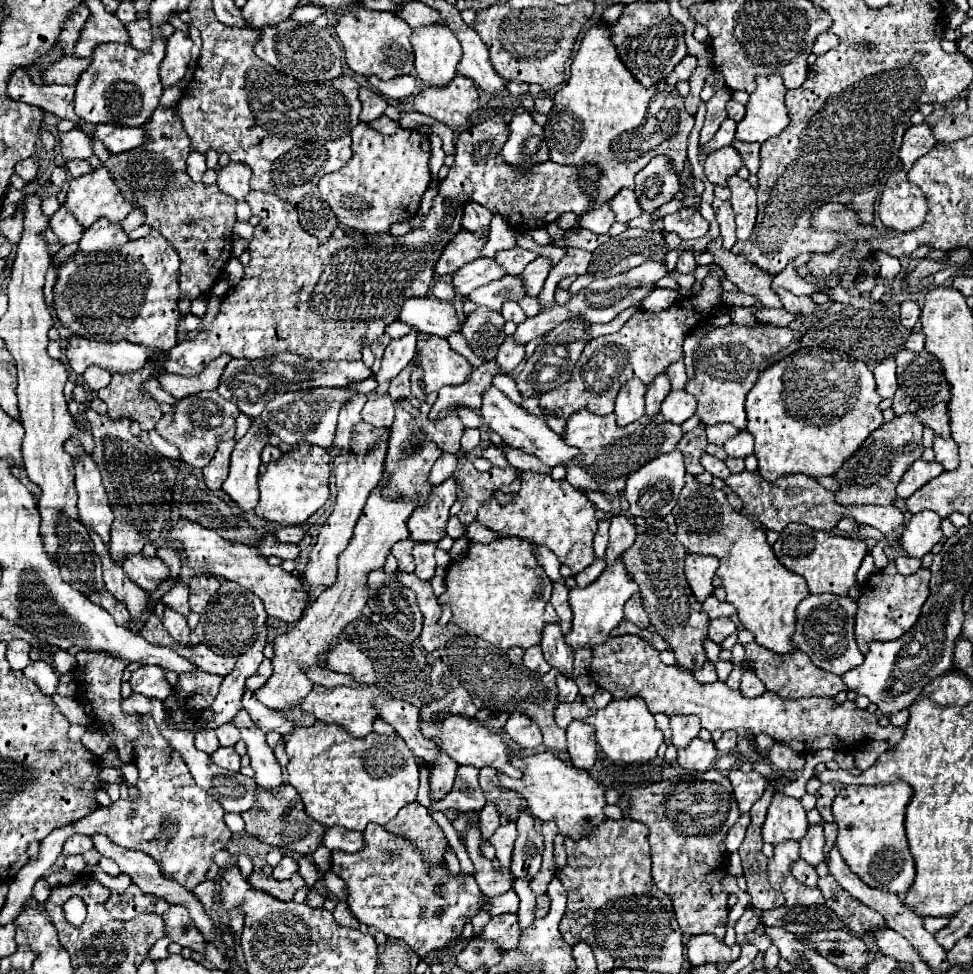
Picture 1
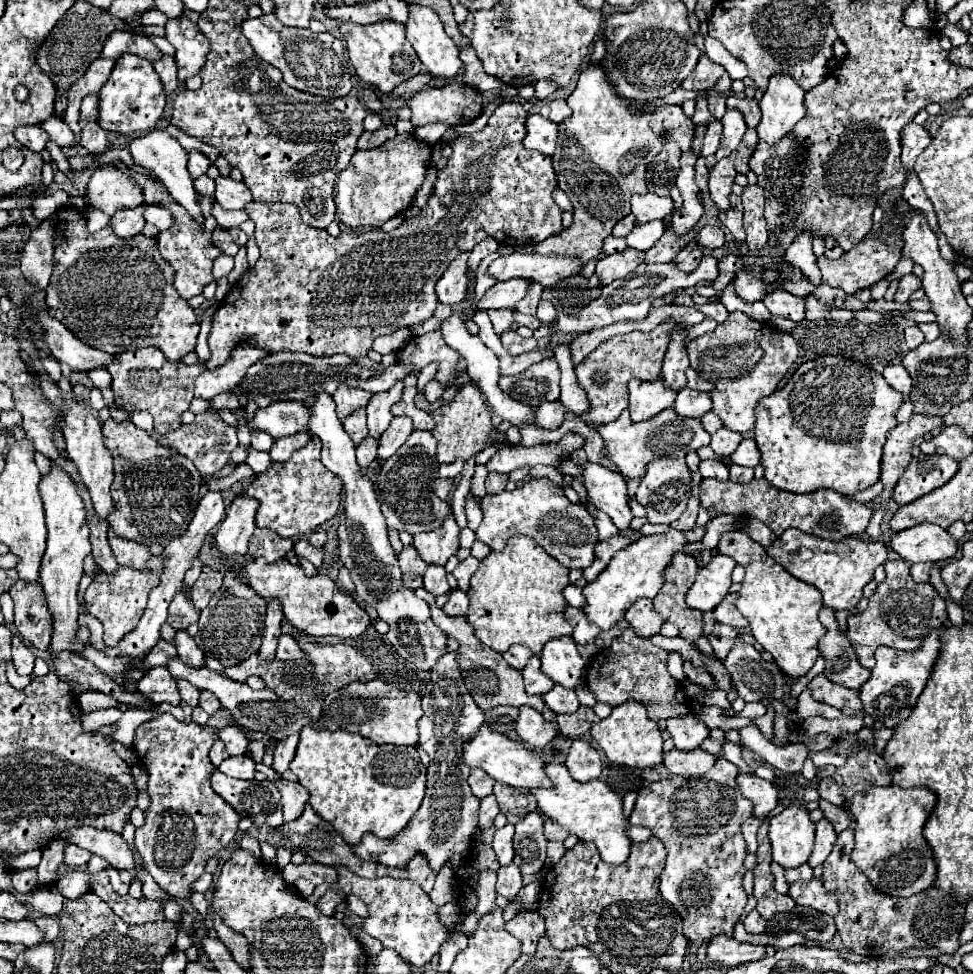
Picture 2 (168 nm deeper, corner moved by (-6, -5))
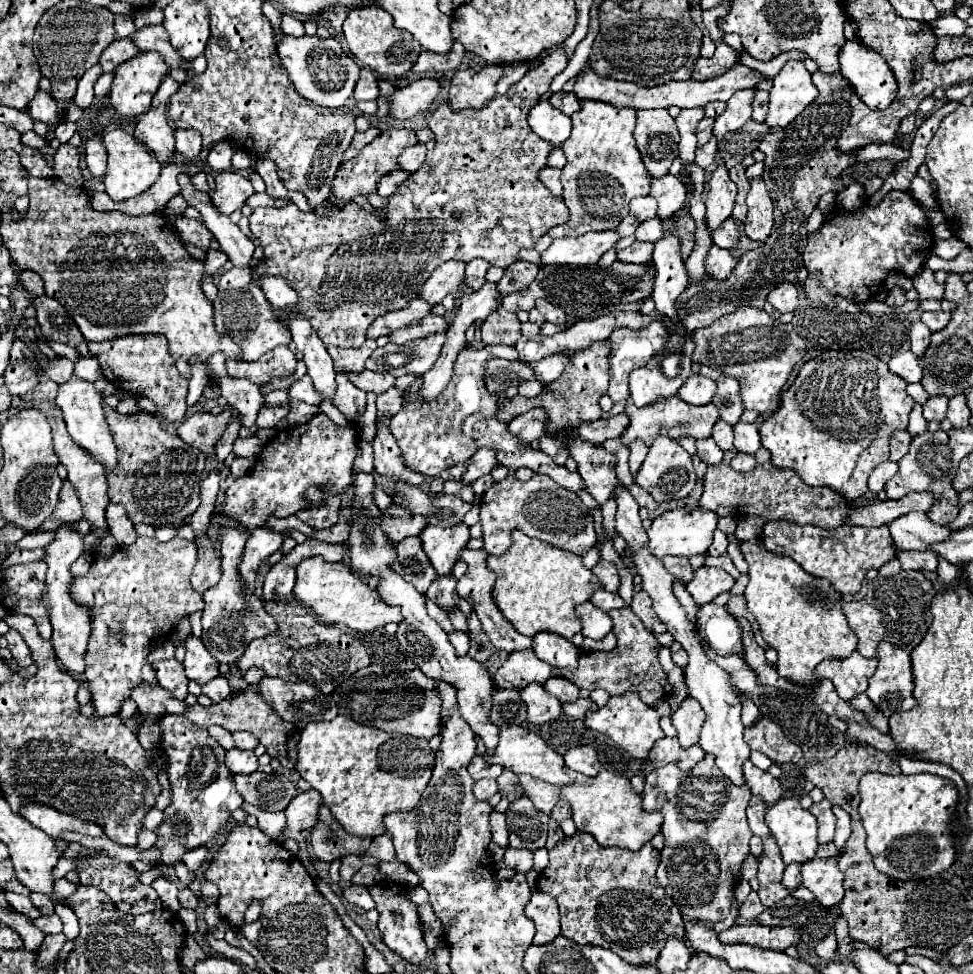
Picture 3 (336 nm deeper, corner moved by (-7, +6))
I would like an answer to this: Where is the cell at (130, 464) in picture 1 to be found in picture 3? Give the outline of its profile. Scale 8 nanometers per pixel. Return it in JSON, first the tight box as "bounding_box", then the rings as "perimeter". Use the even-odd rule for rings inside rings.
{"bounding_box":[106,409,206,527],"perimeter":[[[106,409],[106,421],[118,447],[118,467],[106,475],[110,501],[126,507],[132,523],[166,527],[188,521],[200,505],[200,481],[206,467],[204,455],[186,445],[178,435],[164,431],[156,415],[120,415],[114,409]]]}

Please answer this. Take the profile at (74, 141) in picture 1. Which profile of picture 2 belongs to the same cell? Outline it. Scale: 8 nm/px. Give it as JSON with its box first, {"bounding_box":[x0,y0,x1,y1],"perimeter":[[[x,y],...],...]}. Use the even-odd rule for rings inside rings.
{"bounding_box":[41,116,75,148],"perimeter":[[[49,116],[47,120],[41,122],[41,128],[49,134],[49,140],[53,140],[55,144],[59,144],[61,148],[71,148],[75,136],[73,136],[73,132],[69,130],[69,126],[61,118]]]}

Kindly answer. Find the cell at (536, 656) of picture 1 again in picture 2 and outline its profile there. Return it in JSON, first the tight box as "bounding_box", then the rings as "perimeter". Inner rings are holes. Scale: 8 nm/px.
{"bounding_box":[521,656,553,694],"perimeter":[[[531,656],[529,662],[525,664],[525,668],[521,670],[523,674],[523,682],[525,682],[525,692],[527,694],[547,694],[553,688],[553,680],[549,680],[543,672],[541,672],[541,662],[537,656]]]}

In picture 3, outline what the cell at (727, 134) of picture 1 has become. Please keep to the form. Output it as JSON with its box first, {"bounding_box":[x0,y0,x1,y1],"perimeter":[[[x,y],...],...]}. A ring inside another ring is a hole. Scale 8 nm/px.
{"bounding_box":[714,89,754,141],"perimeter":[[[744,89],[742,93],[734,93],[726,103],[726,109],[714,123],[714,137],[722,141],[728,133],[738,131],[752,115],[752,97],[754,89]]]}

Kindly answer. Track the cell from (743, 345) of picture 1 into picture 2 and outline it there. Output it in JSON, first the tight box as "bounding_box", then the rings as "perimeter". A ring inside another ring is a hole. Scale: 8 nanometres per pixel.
{"bounding_box":[687,312,797,434],"perimeter":[[[733,312],[723,324],[717,324],[713,332],[707,332],[687,344],[689,358],[691,358],[691,368],[701,376],[701,378],[713,378],[715,380],[715,390],[711,392],[713,400],[713,412],[725,422],[729,430],[735,430],[739,434],[749,434],[755,426],[755,406],[761,398],[773,394],[789,370],[789,366],[797,360],[797,342],[791,334],[779,332],[771,328],[767,322],[757,322],[749,318],[745,312]]]}

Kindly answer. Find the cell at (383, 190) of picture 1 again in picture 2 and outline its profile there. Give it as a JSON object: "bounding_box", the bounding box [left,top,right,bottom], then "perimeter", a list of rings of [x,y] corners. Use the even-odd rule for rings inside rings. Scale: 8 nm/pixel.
{"bounding_box":[335,134,431,228],"perimeter":[[[397,134],[393,140],[387,140],[383,146],[375,150],[357,150],[349,168],[339,172],[335,184],[335,204],[337,204],[337,220],[347,228],[381,228],[383,222],[401,214],[411,206],[411,200],[417,188],[423,184],[427,168],[431,160],[431,146],[417,140],[413,134]]]}

